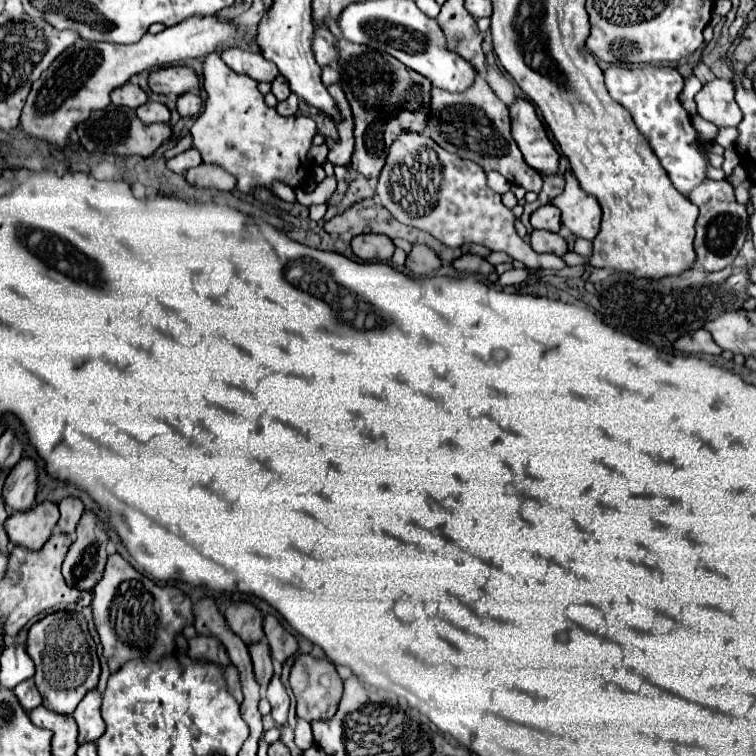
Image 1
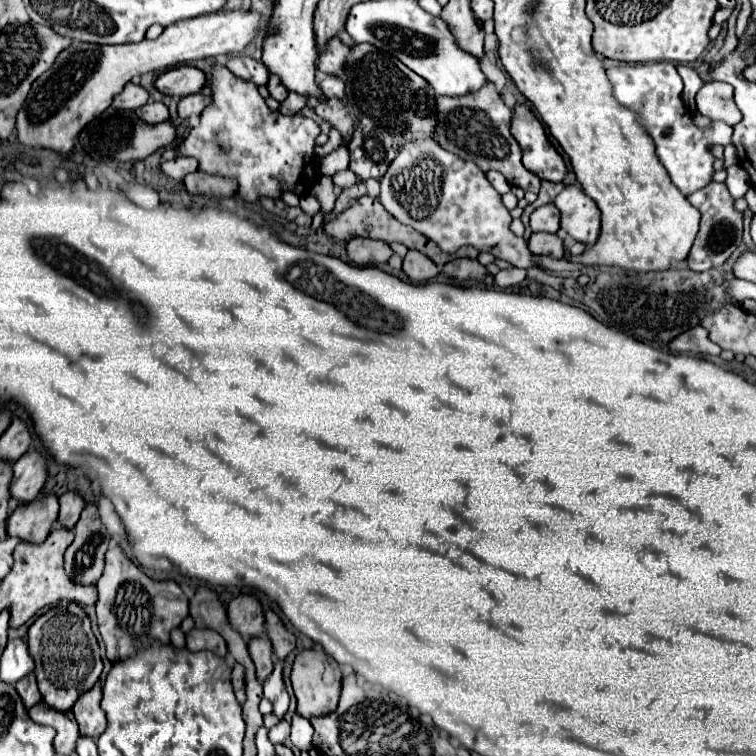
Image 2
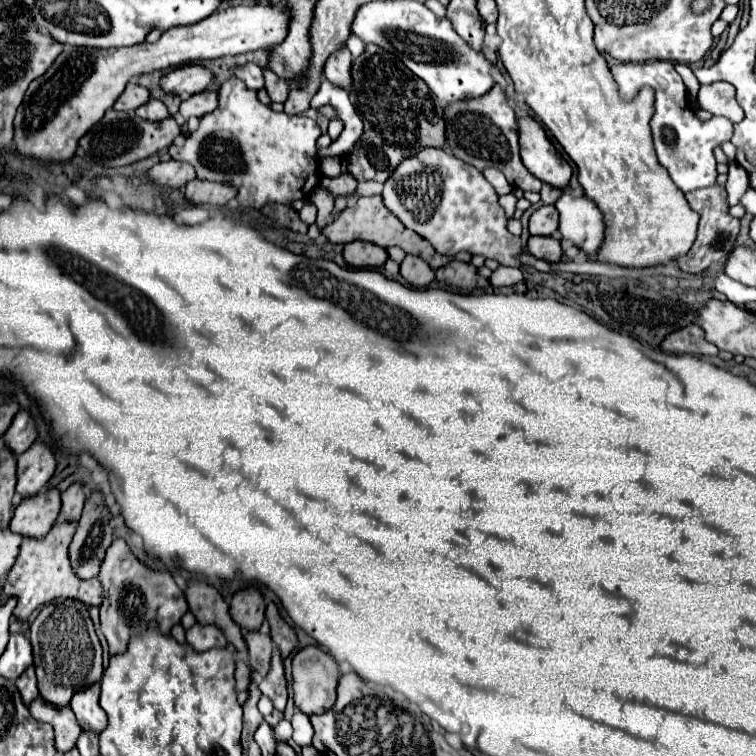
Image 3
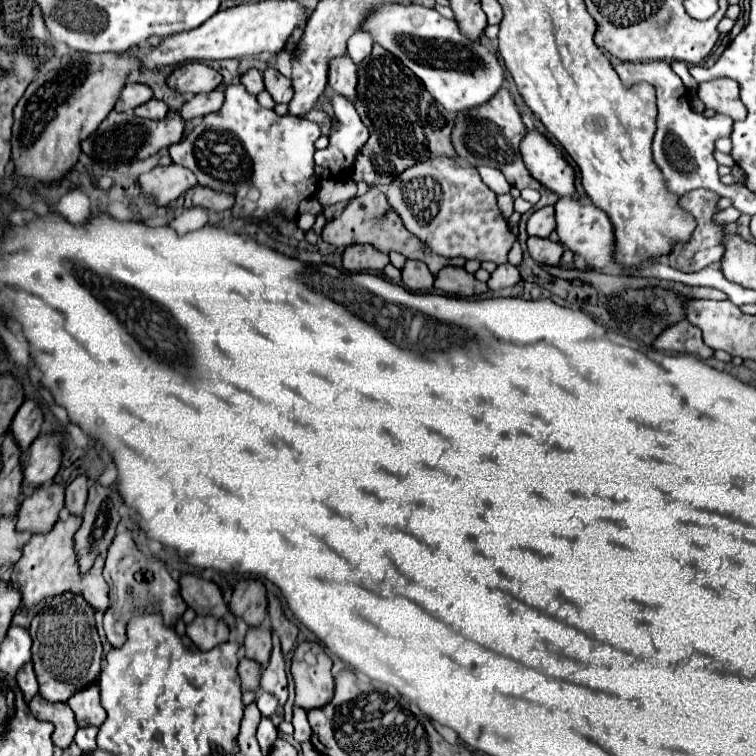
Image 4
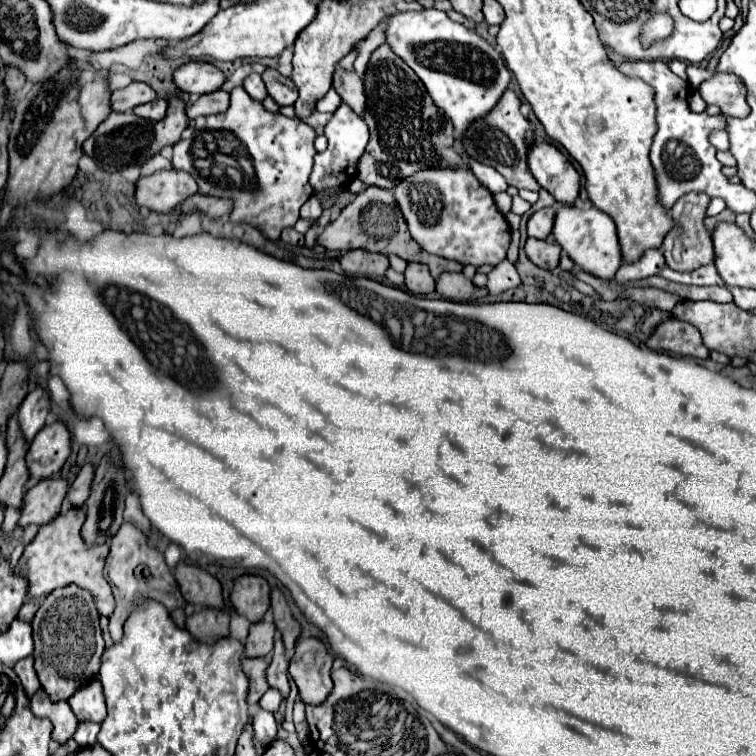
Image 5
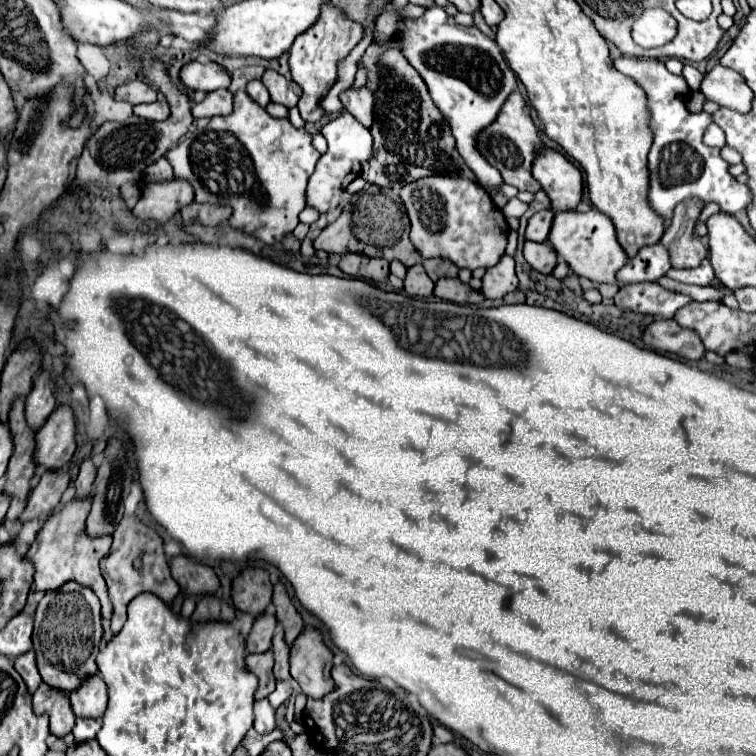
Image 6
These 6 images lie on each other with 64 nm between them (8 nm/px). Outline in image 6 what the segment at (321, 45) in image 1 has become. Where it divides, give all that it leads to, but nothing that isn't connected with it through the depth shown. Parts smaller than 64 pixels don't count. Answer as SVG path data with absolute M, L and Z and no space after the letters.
M362 86L362 88L346 88L344 92L340 92L340 100L344 104L344 110L348 112L356 112L356 118L370 128L372 120L374 120L374 112L372 112L372 92Z

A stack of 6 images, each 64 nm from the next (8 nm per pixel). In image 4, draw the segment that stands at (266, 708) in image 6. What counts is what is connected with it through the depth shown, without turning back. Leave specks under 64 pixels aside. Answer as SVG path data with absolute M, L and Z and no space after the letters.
M264 716L264 718L260 720L260 724L258 724L258 732L256 732L256 740L258 740L258 744L260 744L260 748L262 748L264 754L270 754L272 744L274 744L276 738L278 738L278 730L276 730L276 726L270 722L270 718Z

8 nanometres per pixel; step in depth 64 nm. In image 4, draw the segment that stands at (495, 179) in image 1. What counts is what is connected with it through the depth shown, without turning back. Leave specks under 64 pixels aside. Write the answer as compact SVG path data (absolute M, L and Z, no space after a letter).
M478 168L480 178L484 180L484 184L488 184L496 194L508 194L510 192L510 184L506 182L504 174L498 172L496 168Z

